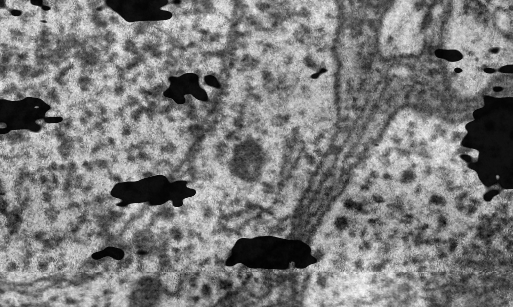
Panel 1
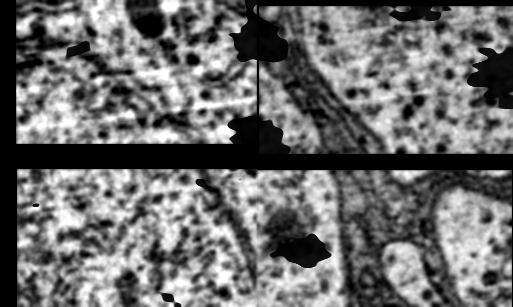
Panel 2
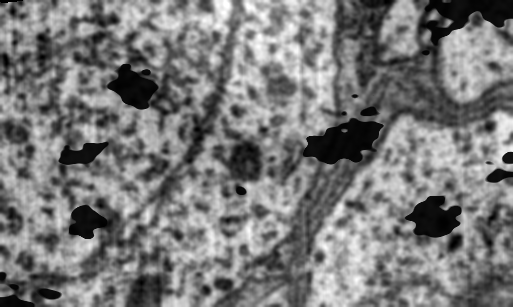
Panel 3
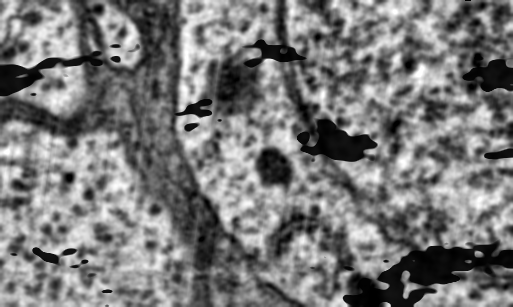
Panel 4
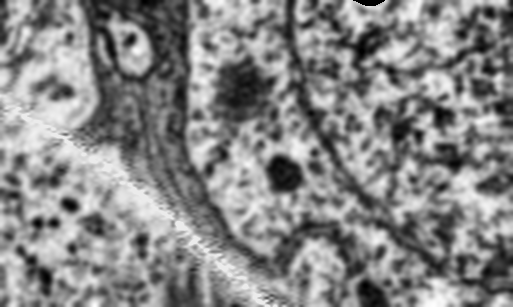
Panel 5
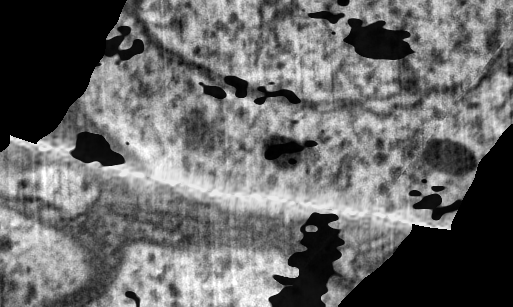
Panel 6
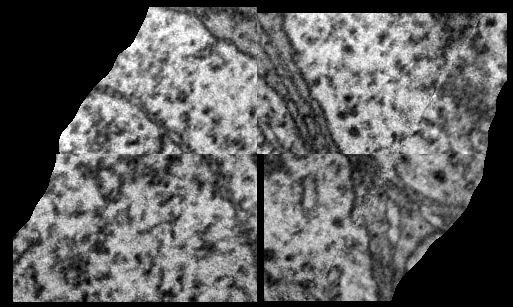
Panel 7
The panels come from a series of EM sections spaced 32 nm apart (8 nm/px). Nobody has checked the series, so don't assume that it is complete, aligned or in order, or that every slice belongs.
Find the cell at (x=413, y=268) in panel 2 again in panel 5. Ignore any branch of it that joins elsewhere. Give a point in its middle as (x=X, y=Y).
(x=133, y=50)

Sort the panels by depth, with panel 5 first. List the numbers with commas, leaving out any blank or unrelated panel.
5, 4, 2, 6, 3, 1, 7

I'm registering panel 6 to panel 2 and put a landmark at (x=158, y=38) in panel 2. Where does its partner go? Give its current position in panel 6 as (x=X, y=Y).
(x=420, y=149)

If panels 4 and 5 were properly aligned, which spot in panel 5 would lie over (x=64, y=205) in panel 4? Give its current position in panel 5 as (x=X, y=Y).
(x=55, y=199)

